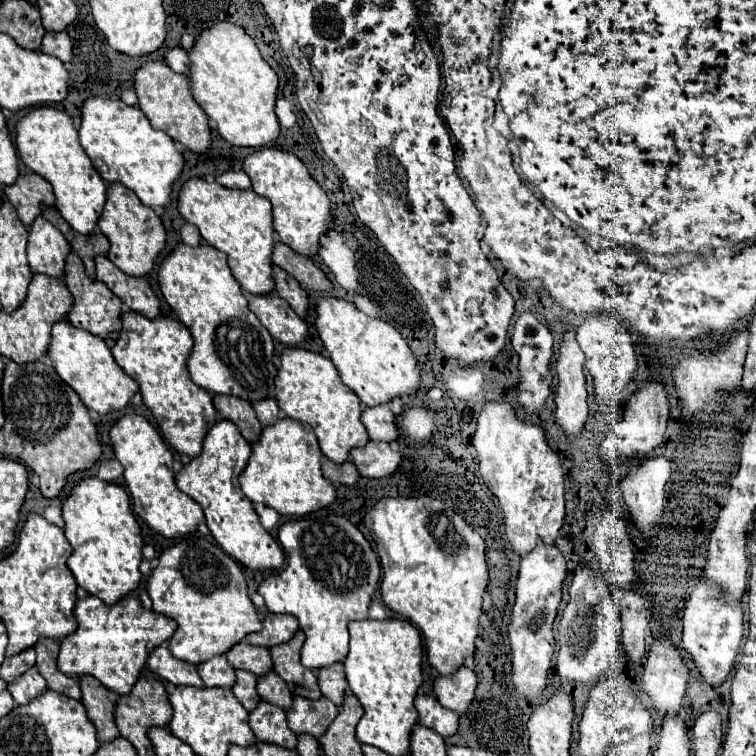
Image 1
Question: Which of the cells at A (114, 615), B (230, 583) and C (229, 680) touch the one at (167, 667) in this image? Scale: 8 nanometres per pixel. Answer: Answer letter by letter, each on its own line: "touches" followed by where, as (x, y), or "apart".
A: touches (151, 652)
B: touches (179, 658)
C: touches (200, 675)

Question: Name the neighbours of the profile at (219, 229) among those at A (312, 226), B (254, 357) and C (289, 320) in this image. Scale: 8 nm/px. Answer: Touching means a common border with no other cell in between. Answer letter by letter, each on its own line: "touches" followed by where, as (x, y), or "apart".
A: touches (272, 210)
B: touches (228, 266)
C: touches (262, 295)

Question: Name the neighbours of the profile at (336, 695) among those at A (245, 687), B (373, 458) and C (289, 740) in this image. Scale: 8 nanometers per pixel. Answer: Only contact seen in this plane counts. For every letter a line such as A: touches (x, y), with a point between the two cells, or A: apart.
A: apart
B: apart
C: apart

